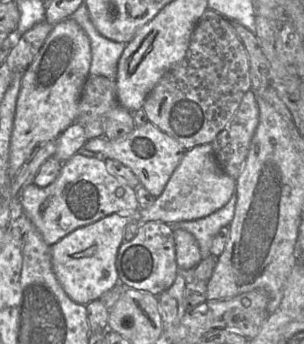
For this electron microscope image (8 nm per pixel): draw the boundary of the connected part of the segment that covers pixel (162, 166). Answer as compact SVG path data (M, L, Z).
M151 122L136 126L131 133L117 140L110 140L105 137L90 138L84 147L96 154L102 154L105 158L118 160L129 167L138 177L141 185L155 198L162 194L172 173L186 152L186 149L173 137L162 132Z

